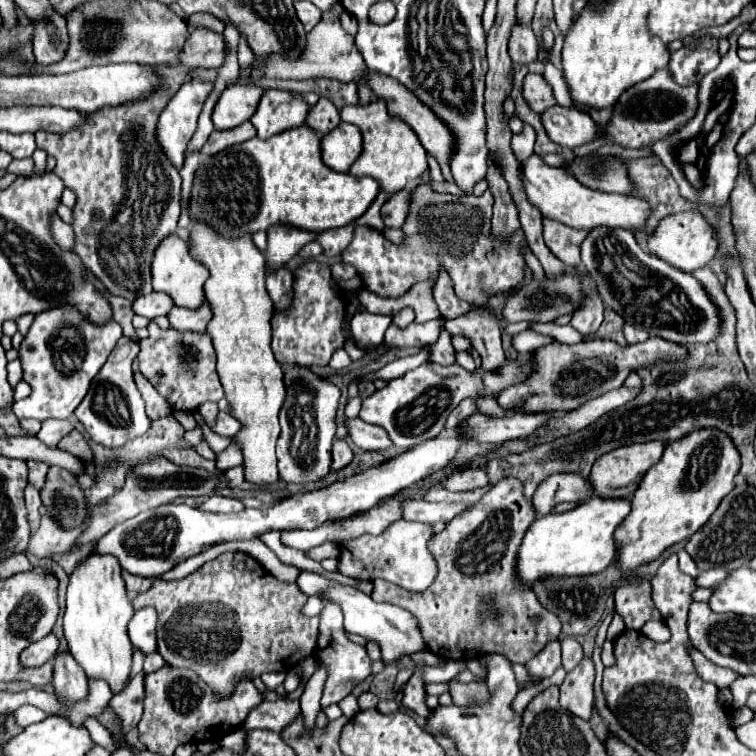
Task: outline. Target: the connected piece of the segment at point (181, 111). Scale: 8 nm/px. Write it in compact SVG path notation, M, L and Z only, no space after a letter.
M186 81L160 115L158 143L178 169L184 165L186 143L196 131L198 115L212 89L214 85L208 81Z

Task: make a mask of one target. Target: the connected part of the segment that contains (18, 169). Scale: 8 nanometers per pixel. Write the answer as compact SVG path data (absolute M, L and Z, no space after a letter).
M20 159L20 161L12 161L8 167L10 173L18 175L18 177L32 177L34 175L34 161L32 159Z

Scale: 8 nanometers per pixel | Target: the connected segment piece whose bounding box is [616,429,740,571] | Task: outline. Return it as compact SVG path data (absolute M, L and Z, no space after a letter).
M700 429L686 433L682 439L672 441L666 445L662 459L650 467L650 471L644 475L640 487L632 495L632 511L616 531L616 539L620 541L620 557L618 565L622 569L638 569L640 565L646 565L660 557L664 549L670 545L692 537L718 509L720 501L734 489L734 475L740 471L740 453L736 451L730 435L726 435L720 429Z

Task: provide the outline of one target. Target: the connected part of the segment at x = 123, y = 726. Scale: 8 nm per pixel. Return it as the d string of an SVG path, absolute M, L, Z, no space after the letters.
M138 673L132 677L128 687L114 695L108 703L108 707L118 715L120 723L120 733L126 737L130 729L136 727L136 723L142 717L142 701L144 701L144 673Z

